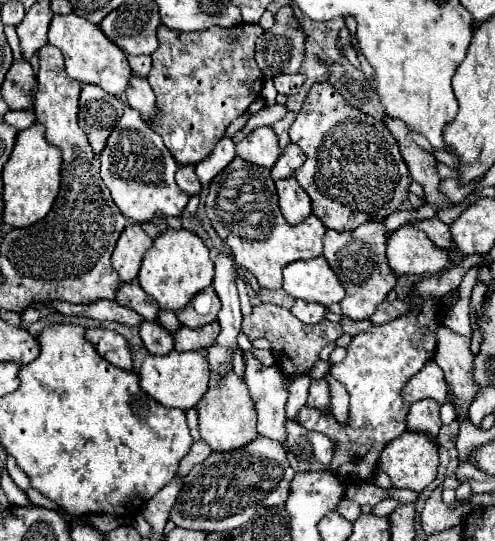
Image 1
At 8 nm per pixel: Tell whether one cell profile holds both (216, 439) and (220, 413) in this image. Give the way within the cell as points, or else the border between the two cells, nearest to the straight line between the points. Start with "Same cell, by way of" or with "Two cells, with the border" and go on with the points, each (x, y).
Same cell, by way of (220, 426)

